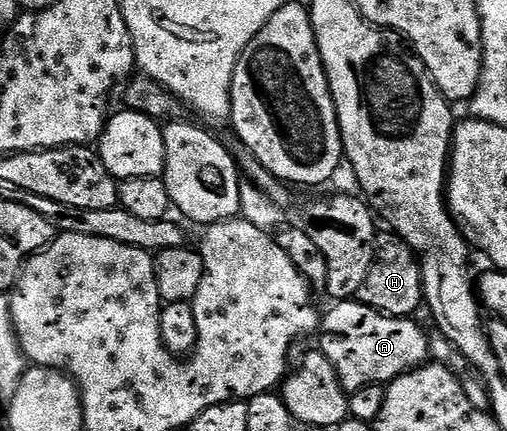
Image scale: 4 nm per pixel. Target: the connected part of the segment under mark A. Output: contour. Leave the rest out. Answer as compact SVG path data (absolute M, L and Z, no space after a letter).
M337 301L332 306L319 323L319 349L335 367L346 393L376 383L388 385L404 371L414 371L430 358L429 335L412 318L383 315L356 301Z

